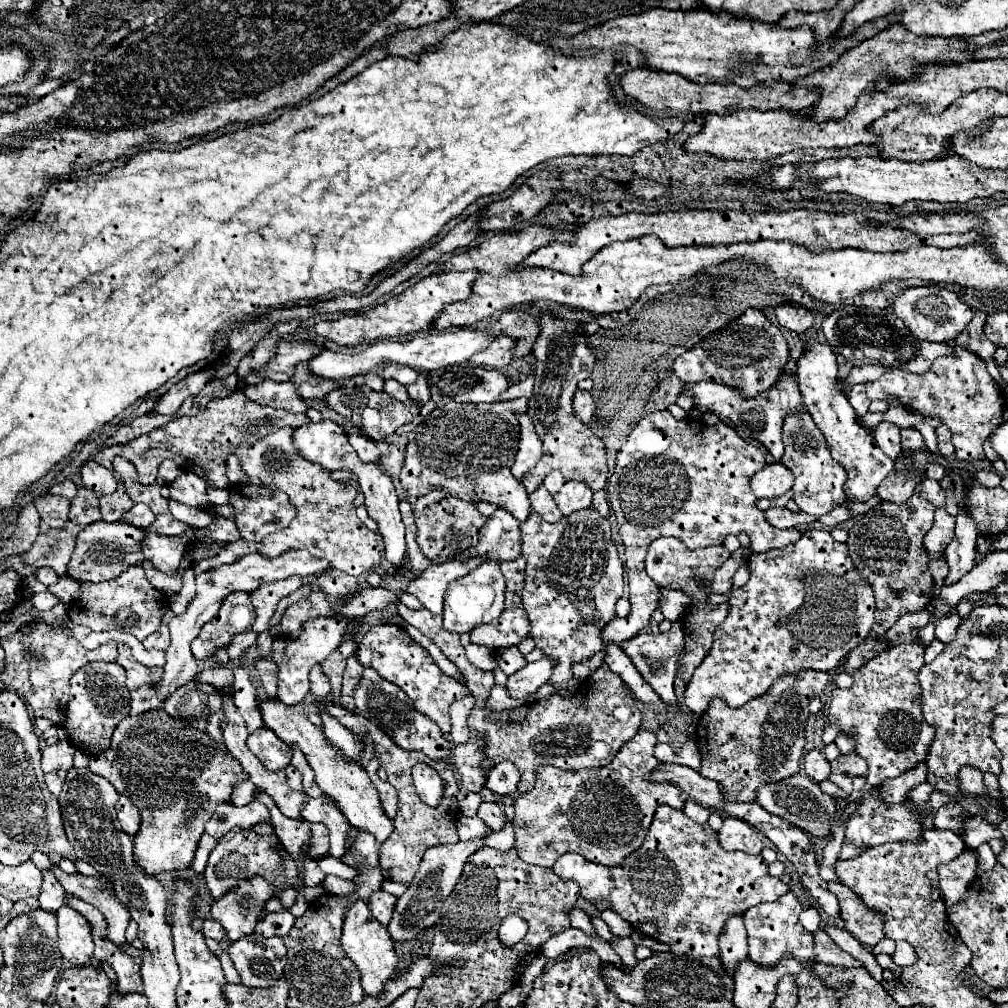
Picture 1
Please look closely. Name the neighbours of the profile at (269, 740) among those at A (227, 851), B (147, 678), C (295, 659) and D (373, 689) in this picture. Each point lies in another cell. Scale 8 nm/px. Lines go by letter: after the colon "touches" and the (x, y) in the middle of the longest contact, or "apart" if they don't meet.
A: apart
B: apart
C: apart
D: apart

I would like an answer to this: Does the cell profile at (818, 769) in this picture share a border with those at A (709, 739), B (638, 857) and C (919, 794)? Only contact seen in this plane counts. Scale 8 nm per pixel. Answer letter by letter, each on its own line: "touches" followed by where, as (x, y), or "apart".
A: touches (801, 762)
B: apart
C: apart

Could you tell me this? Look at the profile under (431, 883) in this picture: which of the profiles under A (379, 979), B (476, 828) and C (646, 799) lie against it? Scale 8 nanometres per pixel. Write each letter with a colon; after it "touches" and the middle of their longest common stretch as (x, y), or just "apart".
A: touches (390, 935)
B: touches (476, 838)
C: touches (514, 834)

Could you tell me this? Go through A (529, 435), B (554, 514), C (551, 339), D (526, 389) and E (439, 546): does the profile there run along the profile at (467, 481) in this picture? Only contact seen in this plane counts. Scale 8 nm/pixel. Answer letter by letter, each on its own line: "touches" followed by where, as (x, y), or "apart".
A: touches (517, 446)
B: touches (530, 501)
C: touches (525, 488)
D: touches (514, 398)
E: touches (448, 493)

